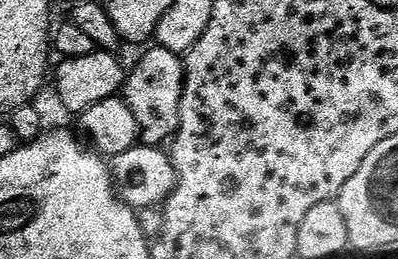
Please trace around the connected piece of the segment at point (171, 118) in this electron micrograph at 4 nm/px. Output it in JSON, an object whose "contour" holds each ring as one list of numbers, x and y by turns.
{"contour":[[160,45,147,48,142,50,144,53,140,55,139,62,132,69,130,66,121,96,129,103,129,111,133,111,137,119,140,142,159,147,170,142,179,130,184,58,173,51,165,51,165,47]]}

